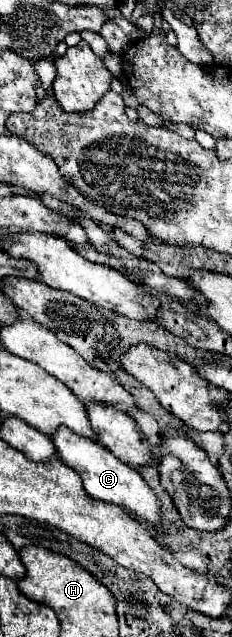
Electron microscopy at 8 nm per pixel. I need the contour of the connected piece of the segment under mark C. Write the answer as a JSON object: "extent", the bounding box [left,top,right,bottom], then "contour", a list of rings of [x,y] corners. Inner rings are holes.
{"extent":[51,426,159,524],"contour":[[[59,426],[59,430],[55,430],[55,434],[51,434],[51,442],[55,444],[57,456],[81,476],[85,492],[91,494],[91,498],[119,504],[151,524],[159,522],[159,500],[135,468],[129,468],[127,464],[123,464],[99,442],[95,442],[91,438],[83,438],[79,434],[75,434],[73,430],[67,430],[65,426]]]}

